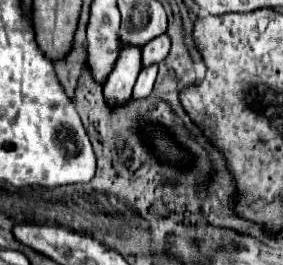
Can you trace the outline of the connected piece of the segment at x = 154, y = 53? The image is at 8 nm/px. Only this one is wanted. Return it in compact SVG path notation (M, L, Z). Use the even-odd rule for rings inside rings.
M162 34L160 38L152 38L152 42L146 42L142 48L142 66L156 64L164 60L170 52L170 36Z

